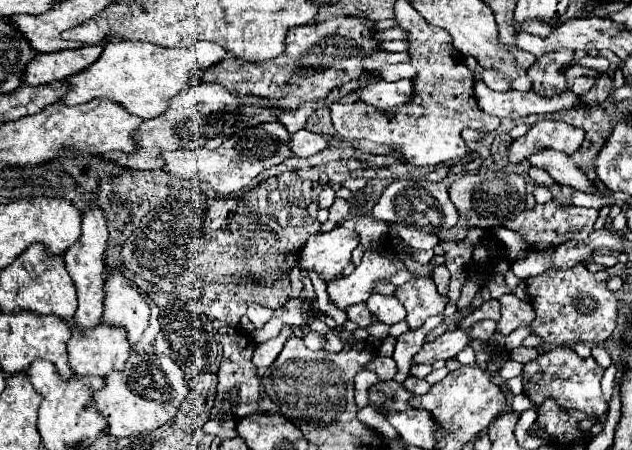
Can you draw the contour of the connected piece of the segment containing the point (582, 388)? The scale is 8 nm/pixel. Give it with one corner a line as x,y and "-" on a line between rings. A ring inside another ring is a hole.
551,349
549,353
539,355
539,359
535,363
527,363
523,369
523,381
525,381
525,393
529,395
529,399
535,405
541,405
547,397
555,397
559,401
559,405
567,407
567,409
577,409
583,411
587,415
595,415
601,417
607,411
607,403
601,395
601,379
603,379
603,369
595,363
593,357
589,359
579,359
579,355
569,349
-
535,371
543,371
543,379
539,383
527,385
527,379
535,373

